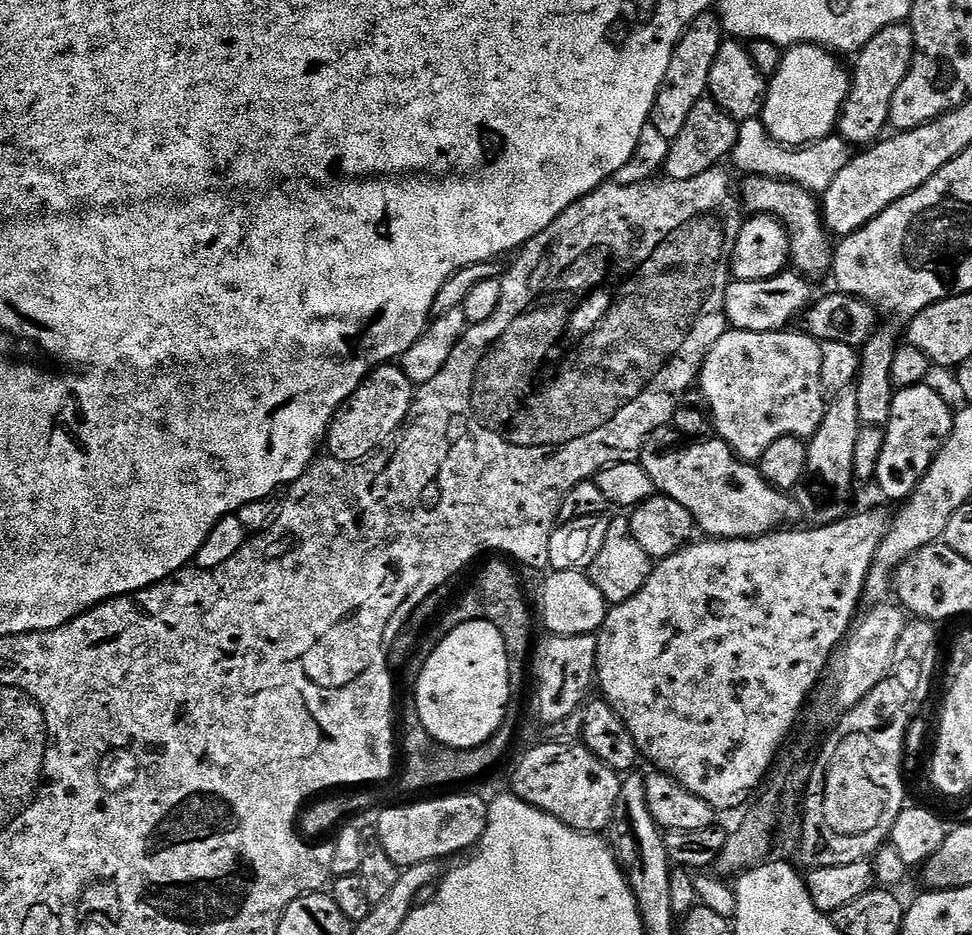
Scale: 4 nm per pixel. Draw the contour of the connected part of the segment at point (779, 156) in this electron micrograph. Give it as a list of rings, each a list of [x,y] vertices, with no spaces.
[[[759,117],[741,121],[738,130],[739,136],[732,148],[730,161],[743,173],[742,175],[785,180],[813,194],[824,193],[830,182],[834,182],[838,174],[842,174],[842,170],[854,155],[853,145],[847,144],[839,134],[827,136],[802,148],[789,148],[787,144],[771,140]]]

